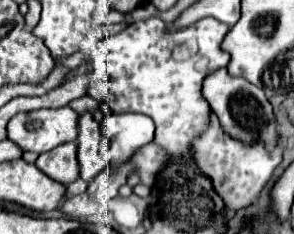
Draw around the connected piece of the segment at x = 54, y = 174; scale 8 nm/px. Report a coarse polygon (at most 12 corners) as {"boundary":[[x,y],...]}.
{"boundary":[[62,143],[36,159],[50,179],[78,179],[76,143]]}

